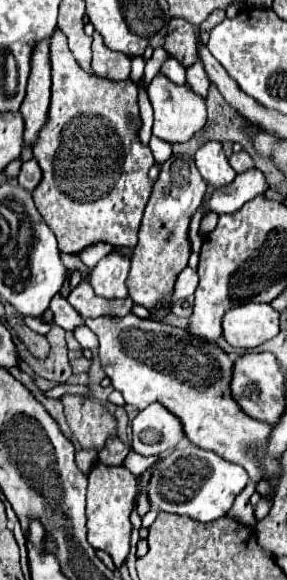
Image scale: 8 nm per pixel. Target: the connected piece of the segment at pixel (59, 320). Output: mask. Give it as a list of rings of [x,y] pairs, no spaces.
[[[55,294],[53,300],[51,300],[51,312],[53,312],[53,322],[57,326],[61,326],[63,330],[69,330],[69,332],[75,332],[75,328],[83,326],[83,318],[77,314],[77,310],[61,296],[61,294]]]

